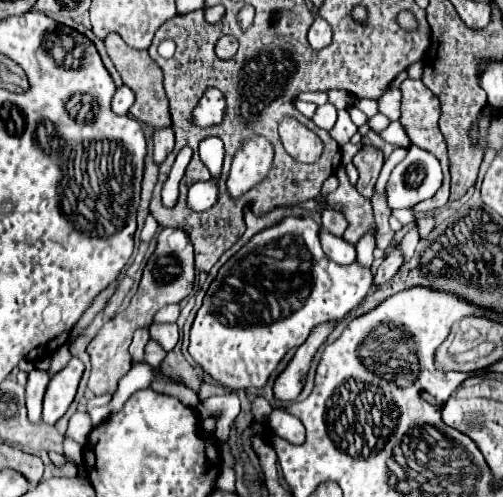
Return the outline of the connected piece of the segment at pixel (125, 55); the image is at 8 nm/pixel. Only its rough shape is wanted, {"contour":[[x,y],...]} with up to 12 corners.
{"contour":[[120,36],[106,44],[122,82],[136,94],[130,114],[170,128],[162,70],[148,50]]}

